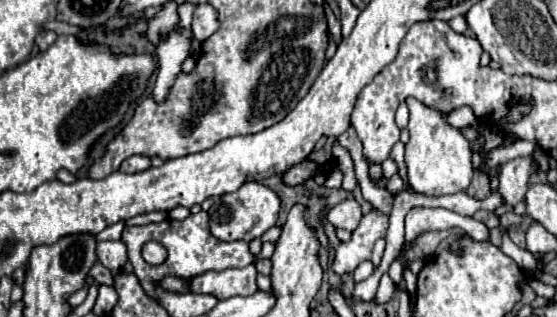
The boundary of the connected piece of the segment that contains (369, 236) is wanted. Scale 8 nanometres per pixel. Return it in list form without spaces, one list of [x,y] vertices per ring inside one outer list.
[[[372,208],[368,214],[362,214],[362,220],[356,230],[352,230],[352,236],[348,242],[340,242],[340,246],[334,250],[334,262],[332,270],[338,276],[350,274],[356,270],[356,266],[364,260],[370,260],[372,246],[378,238],[386,238],[388,230],[388,216]]]

